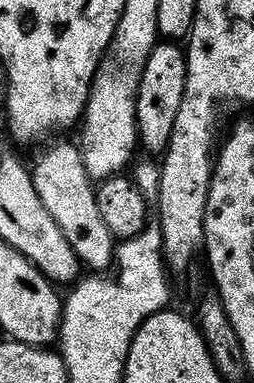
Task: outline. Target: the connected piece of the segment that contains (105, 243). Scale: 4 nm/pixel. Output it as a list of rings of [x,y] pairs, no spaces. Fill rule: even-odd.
[[[55,143],[47,147],[35,159],[35,167],[30,168],[31,180],[41,197],[41,205],[49,209],[49,217],[57,221],[57,229],[65,233],[65,241],[73,245],[80,264],[95,273],[103,273],[112,266],[117,240],[109,225],[101,218],[101,209],[97,209],[93,181],[85,173],[83,158],[78,146],[71,143]]]

